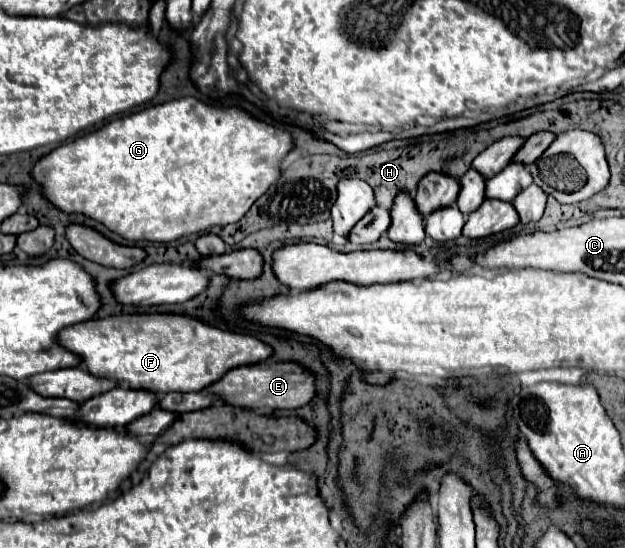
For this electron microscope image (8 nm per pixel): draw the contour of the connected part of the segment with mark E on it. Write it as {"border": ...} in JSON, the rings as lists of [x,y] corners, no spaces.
{"border":[[[261,362],[261,364],[249,364],[233,368],[209,386],[209,392],[219,394],[227,404],[233,406],[245,406],[249,410],[275,410],[275,408],[301,408],[309,404],[317,394],[317,376],[309,370],[305,370],[297,362]]]}

